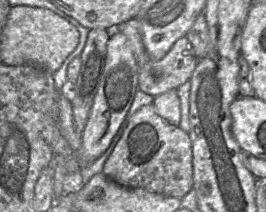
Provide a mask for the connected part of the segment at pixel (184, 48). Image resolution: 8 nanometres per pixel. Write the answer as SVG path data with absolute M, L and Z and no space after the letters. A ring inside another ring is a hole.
M136 18L120 24L115 30L118 30L127 37L131 49L134 52L139 66L139 90L156 97L171 89L177 89L179 86L191 79L198 59L195 56L193 47L186 36L179 38L163 58L160 60L152 60L149 58L145 50L140 25Z

